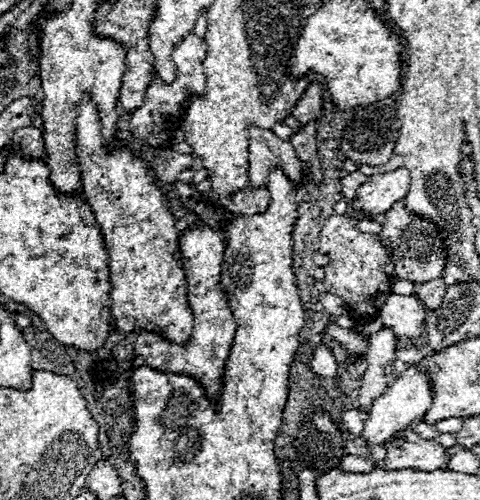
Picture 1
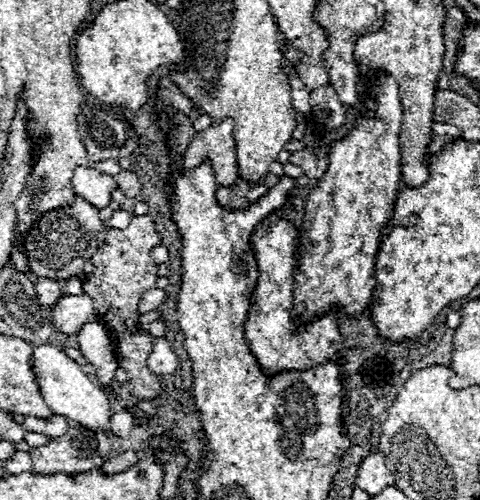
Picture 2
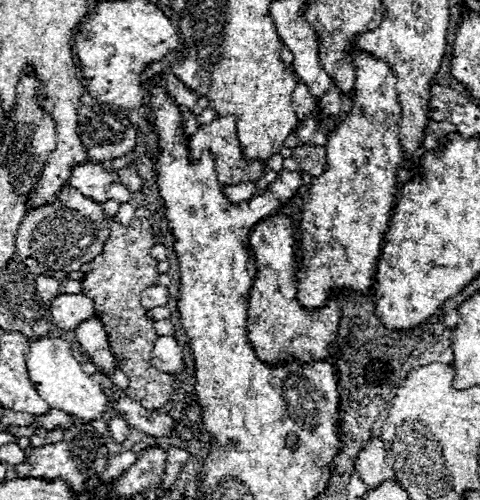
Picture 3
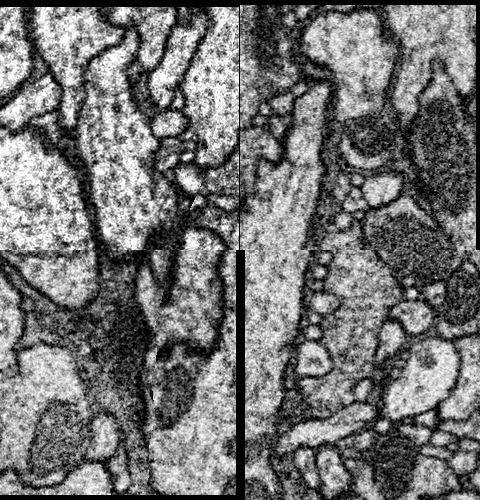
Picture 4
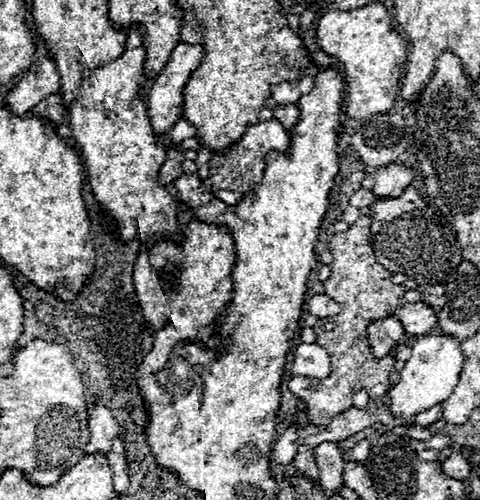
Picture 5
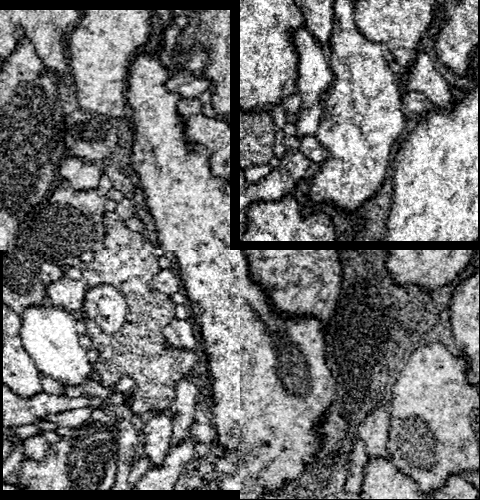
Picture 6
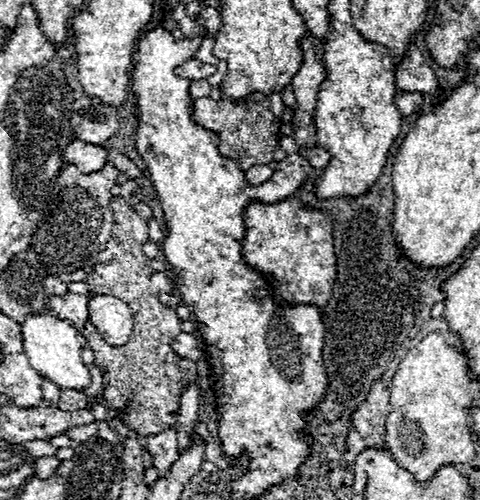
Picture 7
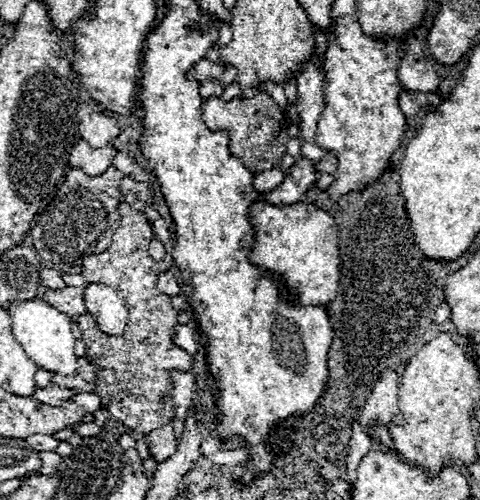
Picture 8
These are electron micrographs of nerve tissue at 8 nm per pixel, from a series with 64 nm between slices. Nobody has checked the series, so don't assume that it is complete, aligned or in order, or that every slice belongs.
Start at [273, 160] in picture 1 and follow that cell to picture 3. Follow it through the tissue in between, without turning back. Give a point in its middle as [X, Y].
[220, 137]

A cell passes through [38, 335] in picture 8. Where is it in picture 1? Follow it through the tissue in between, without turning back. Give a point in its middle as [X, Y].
[407, 398]

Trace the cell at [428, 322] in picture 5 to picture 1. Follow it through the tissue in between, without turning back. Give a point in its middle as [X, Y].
[404, 315]

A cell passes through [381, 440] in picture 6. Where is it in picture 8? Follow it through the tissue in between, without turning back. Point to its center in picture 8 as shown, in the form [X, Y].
[384, 403]

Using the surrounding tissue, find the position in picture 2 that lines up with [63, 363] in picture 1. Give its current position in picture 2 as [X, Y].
[416, 363]

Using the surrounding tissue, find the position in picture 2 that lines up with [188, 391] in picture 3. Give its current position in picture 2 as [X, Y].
[188, 391]

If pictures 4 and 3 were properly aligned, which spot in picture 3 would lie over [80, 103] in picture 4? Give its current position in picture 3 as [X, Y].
[399, 105]

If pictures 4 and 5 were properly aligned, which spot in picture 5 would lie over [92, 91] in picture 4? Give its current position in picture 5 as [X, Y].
[89, 82]

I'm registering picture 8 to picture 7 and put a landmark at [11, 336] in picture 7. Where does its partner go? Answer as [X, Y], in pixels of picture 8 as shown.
[5, 331]

